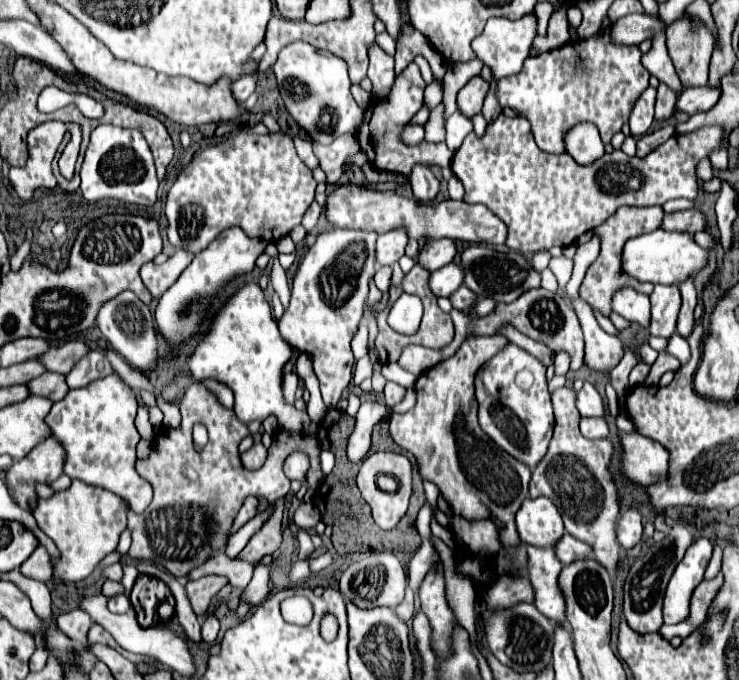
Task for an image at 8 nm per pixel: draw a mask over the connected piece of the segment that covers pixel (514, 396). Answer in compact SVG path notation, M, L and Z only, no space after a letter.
M507 342L475 377L475 399L481 430L507 454L531 466L539 464L553 434L553 406L549 398L545 366L527 350Z

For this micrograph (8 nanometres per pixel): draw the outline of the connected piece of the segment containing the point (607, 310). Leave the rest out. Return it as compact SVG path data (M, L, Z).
M625 206L625 208L619 208L607 222L603 222L603 226L595 228L601 236L601 254L599 258L587 268L587 274L583 278L583 284L579 288L579 296L581 300L585 300L593 310L601 312L603 316L609 316L611 314L611 296L615 294L615 290L619 286L631 286L639 292L645 292L645 294L651 294L651 290L654 289L654 285L649 282L639 282L635 280L633 276L629 276L625 270L623 270L623 264L621 264L621 254L623 254L623 244L629 240L629 238L635 238L635 236L641 236L645 232L653 232L661 226L663 222L663 208L631 208L631 206Z

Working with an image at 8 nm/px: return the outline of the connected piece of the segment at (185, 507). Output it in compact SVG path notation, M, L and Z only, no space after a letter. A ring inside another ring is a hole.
M195 382L187 388L185 396L181 398L179 402L179 410L181 410L181 428L173 430L173 428L165 428L157 440L155 440L155 448L151 452L149 458L145 460L139 460L137 462L137 472L151 482L153 486L153 502L151 506L143 512L143 514L135 514L133 510L129 512L129 530L133 534L133 544L129 548L129 556L131 558L149 558L149 560L157 560L161 564L165 564L165 568L175 576L175 578L181 578L181 576L187 576L193 568L201 566L203 562L207 562L211 556L213 556L213 550L215 552L225 552L227 548L227 540L231 536L231 526L233 526L233 520L243 504L243 500L247 496L255 496L259 498L259 502L275 502L275 498L279 496L287 496L287 492L290 491L291 481L283 470L285 458L293 452L293 450L303 450L309 454L311 458L311 470L309 470L309 482L311 482L311 488L317 488L321 482L323 482L323 472L319 468L319 442L317 438L311 438L311 440L305 440L305 438L299 438L291 432L285 432L285 430L277 430L275 436L273 436L273 444L269 448L269 456L267 456L267 462L263 464L261 470L255 470L255 472L247 472L239 460L239 452L237 452L237 446L239 442L249 436L249 428L247 424L243 424L233 410L225 408L217 396L203 384ZM195 422L203 422L209 430L209 442L205 444L203 452L195 452L193 450L193 440L191 440L191 428Z

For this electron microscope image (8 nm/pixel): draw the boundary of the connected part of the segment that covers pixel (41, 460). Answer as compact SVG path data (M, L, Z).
M47 438L47 442L41 442L27 454L27 458L13 462L13 466L7 470L7 482L15 490L17 504L23 510L33 510L37 496L33 490L35 480L37 482L53 482L63 474L65 466L65 448L55 438Z

